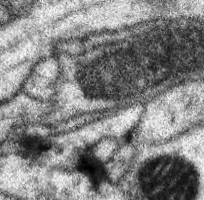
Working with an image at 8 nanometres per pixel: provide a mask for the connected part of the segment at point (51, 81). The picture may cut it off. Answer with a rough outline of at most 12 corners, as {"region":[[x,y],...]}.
{"region":[[56,54],[31,67],[21,91],[52,99],[61,69]]}

